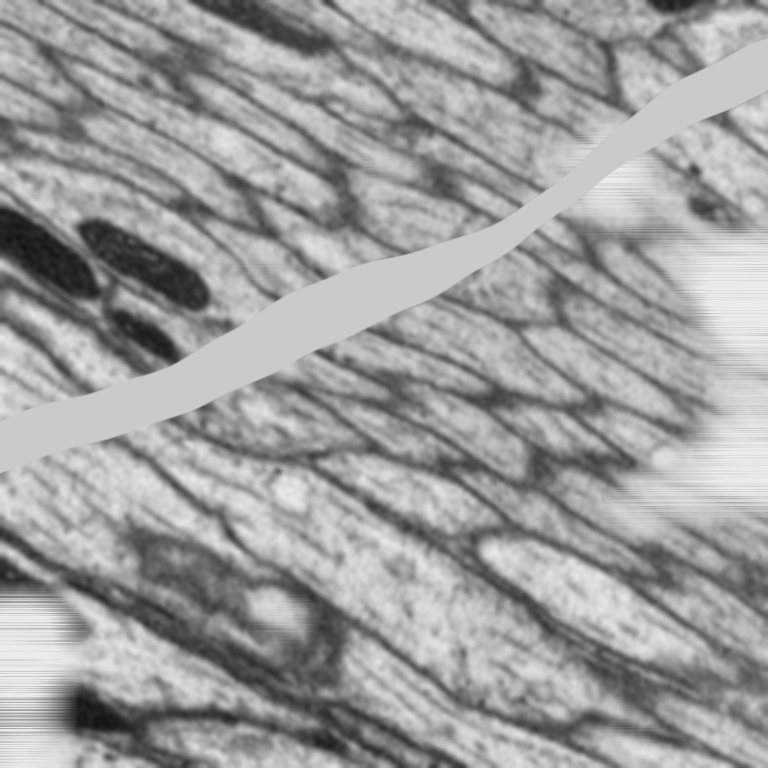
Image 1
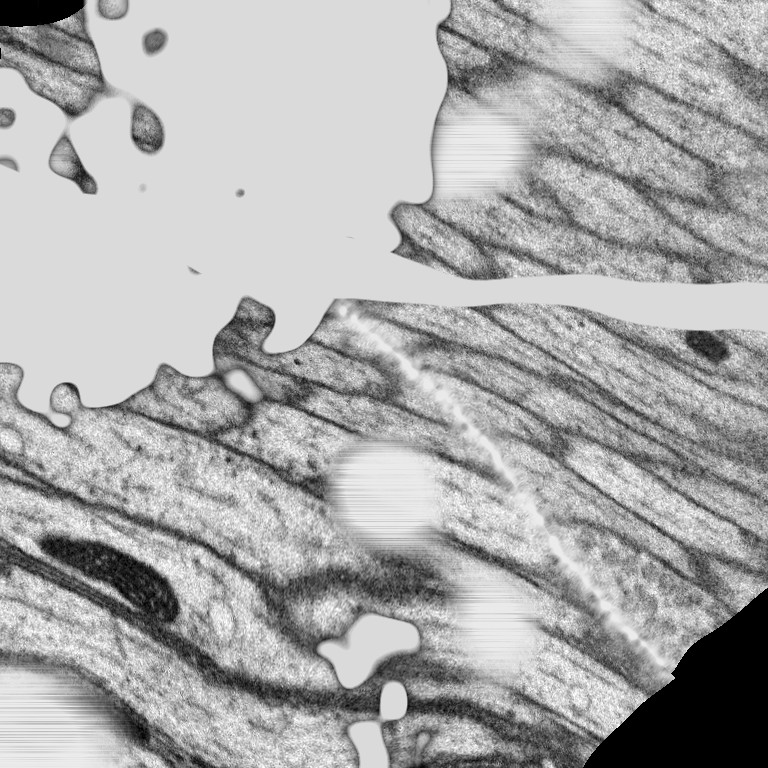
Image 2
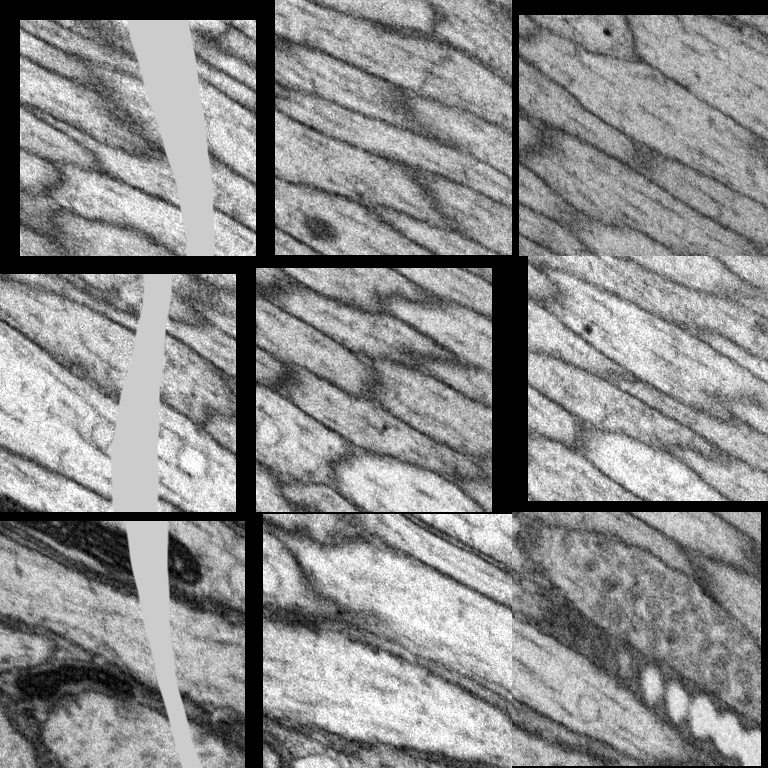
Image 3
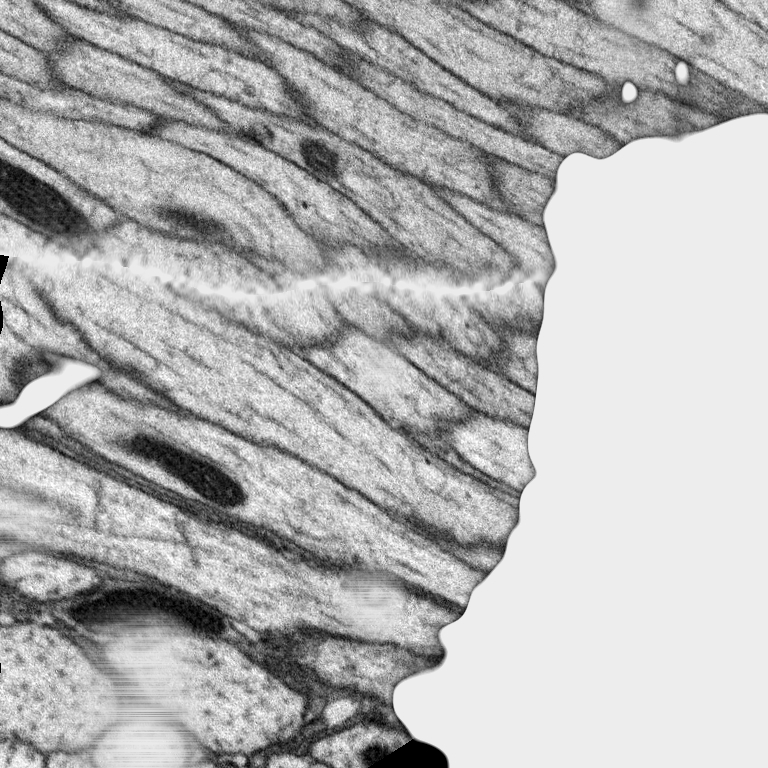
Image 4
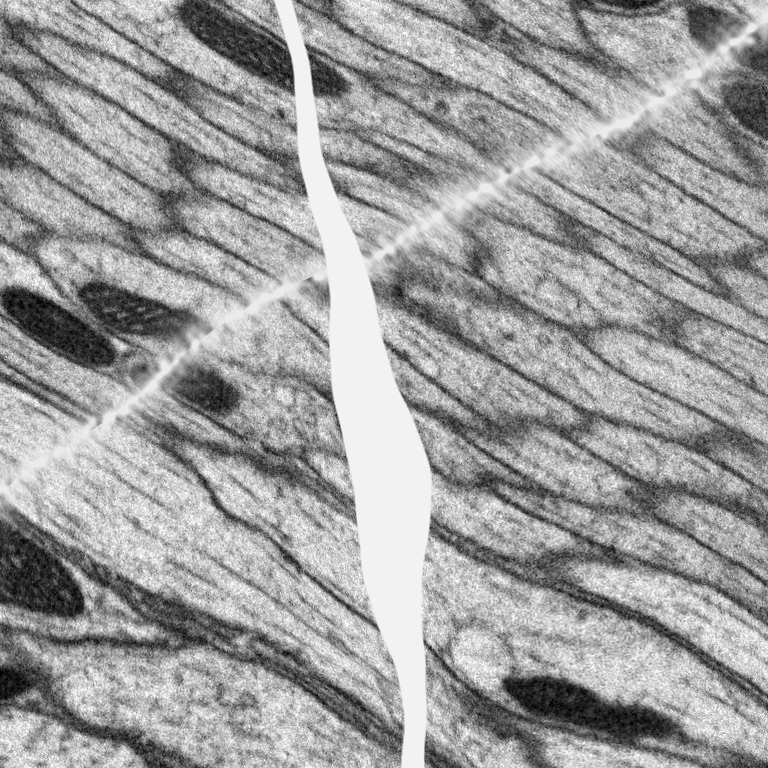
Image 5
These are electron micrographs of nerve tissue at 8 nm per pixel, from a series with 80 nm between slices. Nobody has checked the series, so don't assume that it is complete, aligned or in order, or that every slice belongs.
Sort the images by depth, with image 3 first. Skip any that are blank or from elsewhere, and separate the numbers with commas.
3, 2, 4, 1, 5

